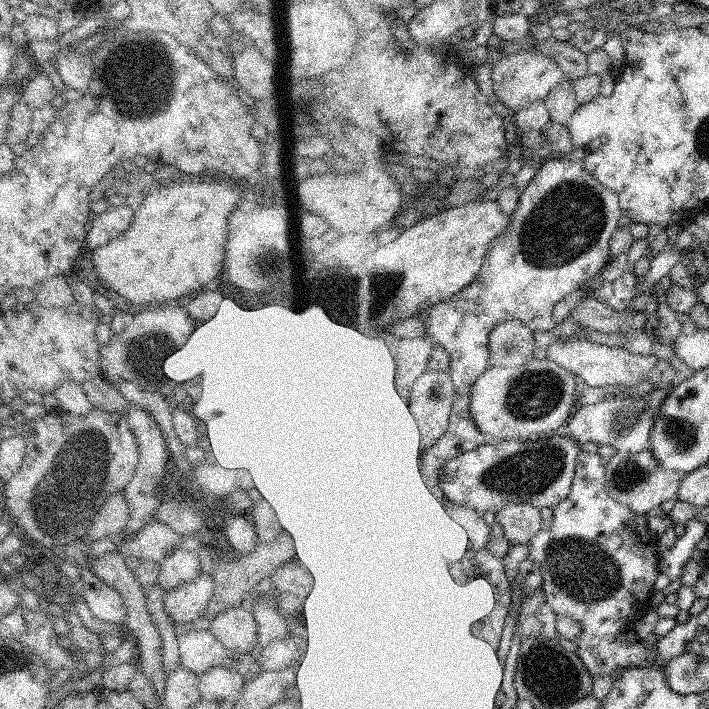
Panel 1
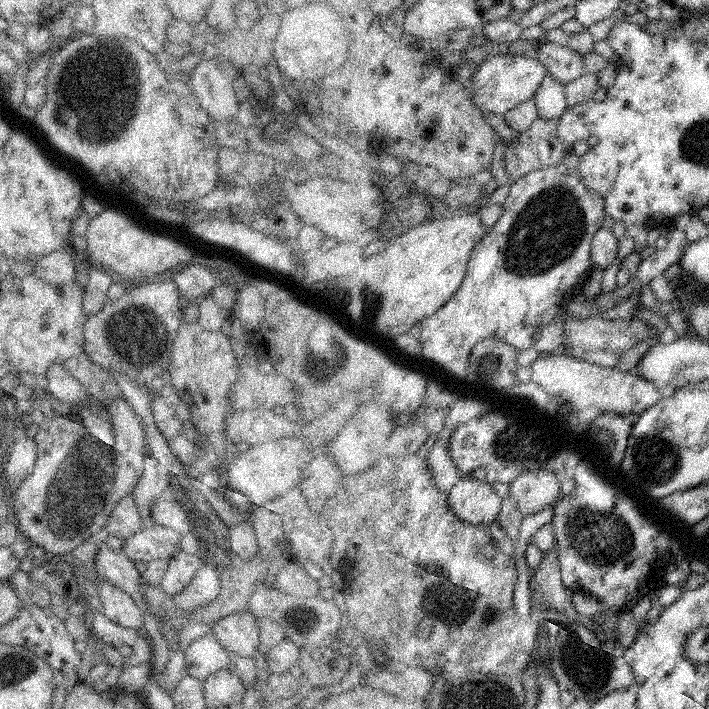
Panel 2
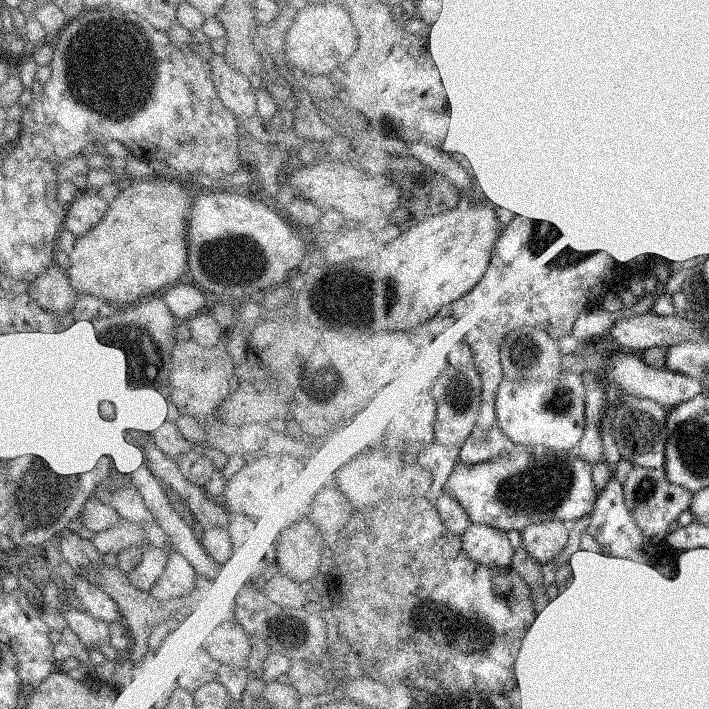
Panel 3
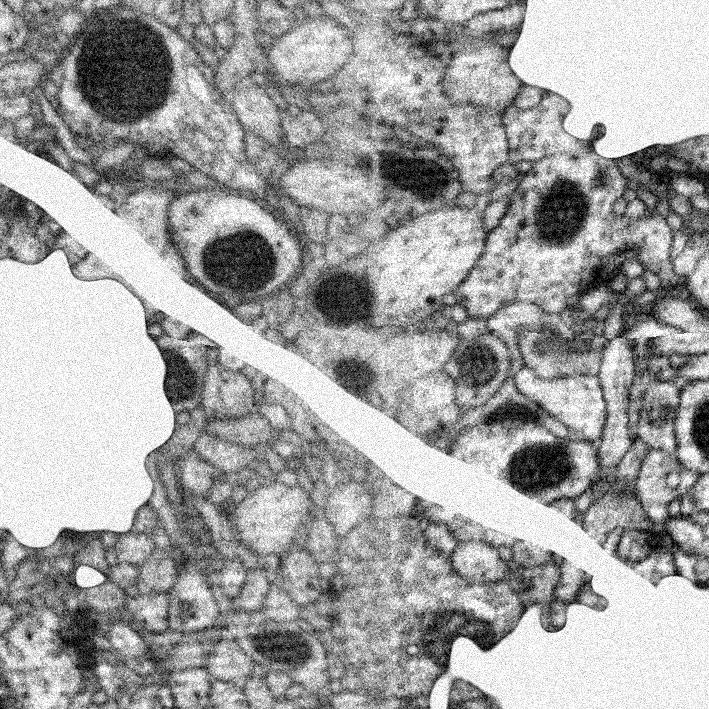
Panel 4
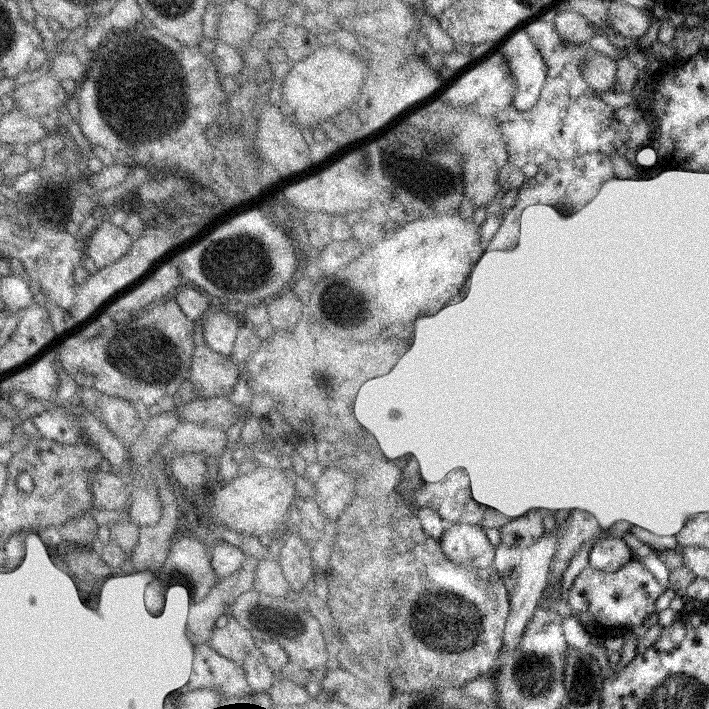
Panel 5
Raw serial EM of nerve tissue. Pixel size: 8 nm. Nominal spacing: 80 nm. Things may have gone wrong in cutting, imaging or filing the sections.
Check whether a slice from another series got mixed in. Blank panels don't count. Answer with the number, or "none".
none

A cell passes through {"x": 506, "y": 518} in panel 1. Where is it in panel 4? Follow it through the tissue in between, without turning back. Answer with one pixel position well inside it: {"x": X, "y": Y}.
{"x": 536, "y": 551}

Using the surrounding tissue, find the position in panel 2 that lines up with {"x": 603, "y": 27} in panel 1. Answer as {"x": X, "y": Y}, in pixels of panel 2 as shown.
{"x": 593, "y": 26}

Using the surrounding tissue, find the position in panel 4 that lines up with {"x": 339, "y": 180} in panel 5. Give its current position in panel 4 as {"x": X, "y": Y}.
{"x": 341, "y": 184}

